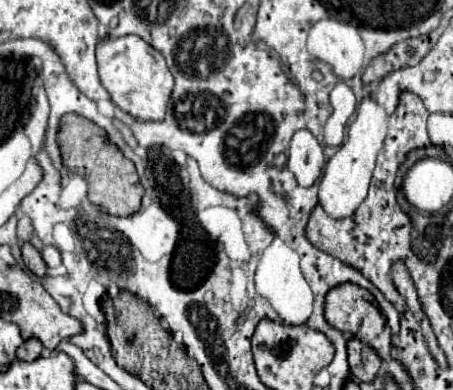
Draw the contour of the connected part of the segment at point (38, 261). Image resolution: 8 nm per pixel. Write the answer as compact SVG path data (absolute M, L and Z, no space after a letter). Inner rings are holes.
M23 243L21 253L23 253L23 263L25 263L37 277L45 277L45 275L47 275L47 265L45 265L41 253L39 253L31 243Z

